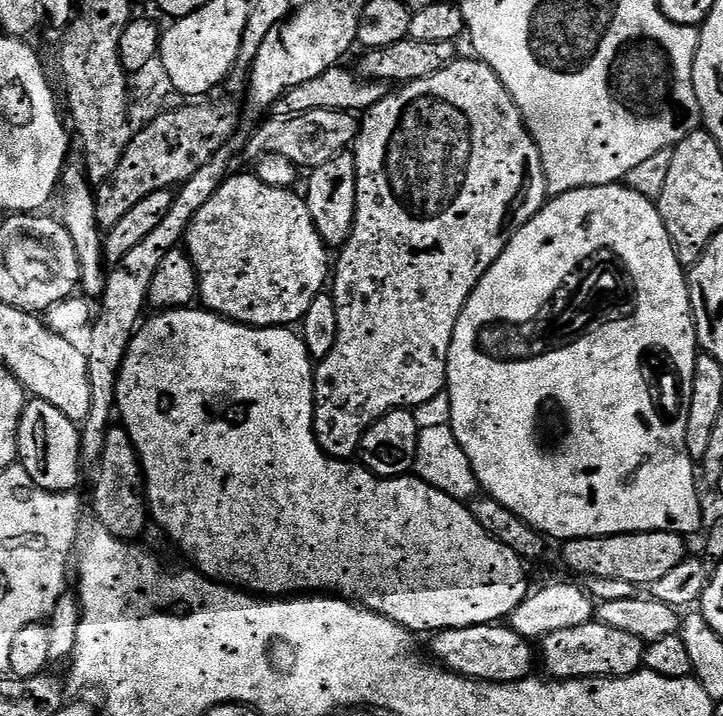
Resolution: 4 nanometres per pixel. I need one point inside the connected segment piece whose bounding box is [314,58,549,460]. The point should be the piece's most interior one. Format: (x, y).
(447, 171)

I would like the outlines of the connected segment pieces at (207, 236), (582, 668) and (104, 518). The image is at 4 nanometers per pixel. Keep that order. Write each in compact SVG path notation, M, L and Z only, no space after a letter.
M232 174L225 179L223 186L212 195L210 202L206 202L206 206L202 206L202 210L198 210L198 214L194 214L188 227L188 233L184 235L183 243L186 245L186 251L192 264L196 267L196 276L200 279L199 303L207 311L216 312L218 315L226 317L227 320L235 320L238 324L248 324L251 328L296 326L303 321L306 310L310 310L310 302L314 302L314 298L321 296L329 283L330 256L328 260L328 255L330 255L330 249L322 242L322 238L314 226L314 218L310 218L307 199L301 193L299 196L298 193L299 191L291 188L266 186L266 182L262 182L255 174L248 174L248 176Z
M599 622L570 626L570 630L554 630L554 634L543 637L542 668L553 680L588 680L592 676L615 678L629 676L644 668L644 649L642 638L626 630L614 630Z
M112 426L108 429L105 439L105 450L98 465L100 473L96 476L96 516L100 519L99 527L103 531L114 534L119 540L135 541L136 536L144 532L144 527L150 524L150 513L145 489L142 487L142 473L140 470L140 455L136 452L130 434L122 426Z

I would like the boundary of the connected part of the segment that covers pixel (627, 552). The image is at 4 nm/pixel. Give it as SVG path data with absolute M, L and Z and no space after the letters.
M627 532L613 536L591 536L563 541L564 564L580 578L597 576L614 578L618 582L630 582L637 586L650 586L674 570L678 562L686 558L685 537L677 532Z

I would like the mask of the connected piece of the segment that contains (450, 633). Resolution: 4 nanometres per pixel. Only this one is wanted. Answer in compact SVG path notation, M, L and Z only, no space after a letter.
M504 622L479 624L465 628L447 628L445 632L431 637L432 652L437 661L450 672L466 676L470 680L485 680L491 684L516 684L533 675L532 667L537 667L538 652L533 641L518 634Z

